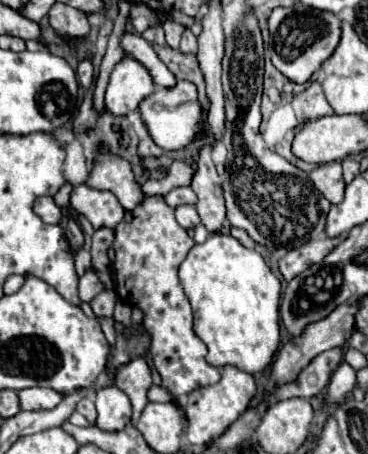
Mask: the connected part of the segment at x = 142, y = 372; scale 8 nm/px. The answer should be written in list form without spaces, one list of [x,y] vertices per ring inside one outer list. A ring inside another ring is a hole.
[[[134,358],[132,362],[128,362],[128,366],[122,366],[120,374],[116,376],[116,386],[120,390],[124,390],[130,398],[130,402],[132,402],[130,424],[136,426],[144,406],[148,404],[146,392],[152,386],[152,376],[150,376],[150,368],[148,368],[146,360],[144,358]]]

